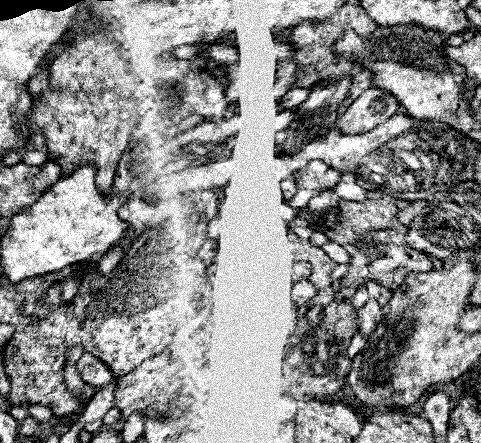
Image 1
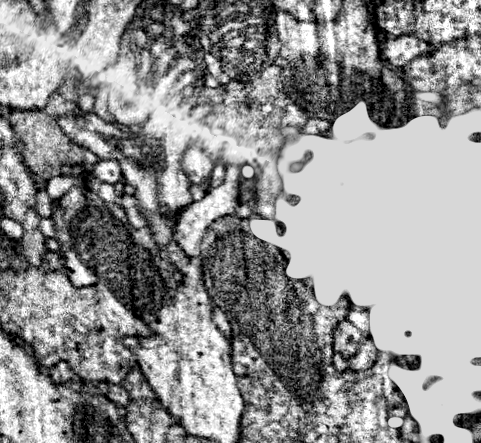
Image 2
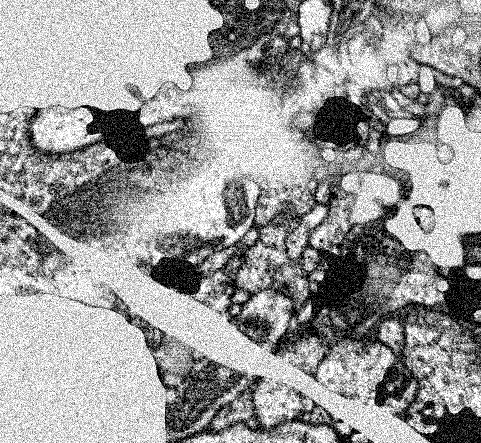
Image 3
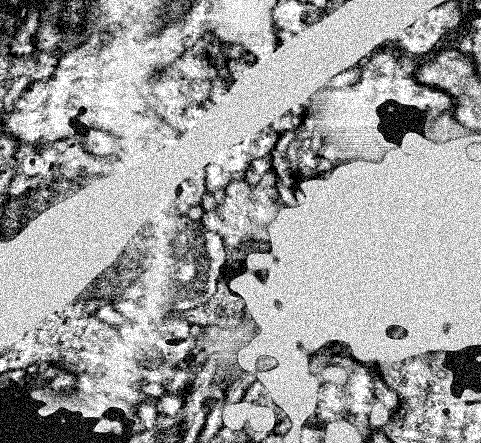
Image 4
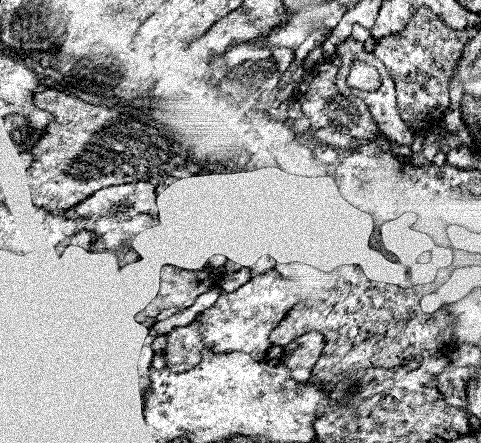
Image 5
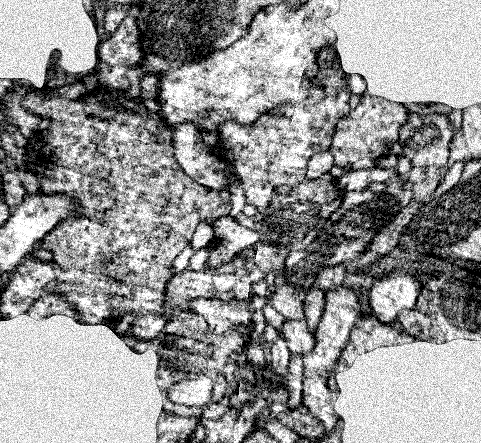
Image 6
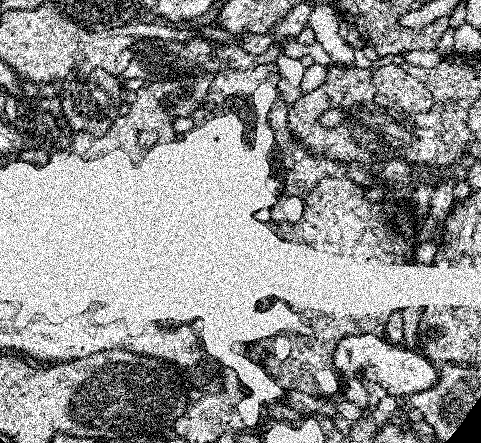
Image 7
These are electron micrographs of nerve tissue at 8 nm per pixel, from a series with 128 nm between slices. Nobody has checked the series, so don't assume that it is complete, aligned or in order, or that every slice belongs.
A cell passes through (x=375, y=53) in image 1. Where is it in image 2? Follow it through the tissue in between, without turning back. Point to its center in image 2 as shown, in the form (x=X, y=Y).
(x=107, y=11)

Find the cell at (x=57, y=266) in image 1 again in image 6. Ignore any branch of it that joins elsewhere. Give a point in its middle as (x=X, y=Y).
(x=290, y=53)

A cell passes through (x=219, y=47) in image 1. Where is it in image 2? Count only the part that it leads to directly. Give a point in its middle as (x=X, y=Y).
(x=60, y=185)

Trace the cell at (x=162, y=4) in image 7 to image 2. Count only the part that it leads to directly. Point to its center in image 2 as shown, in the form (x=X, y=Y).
(x=399, y=51)

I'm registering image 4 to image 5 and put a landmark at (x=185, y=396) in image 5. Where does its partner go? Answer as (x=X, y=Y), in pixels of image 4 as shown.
(x=194, y=7)

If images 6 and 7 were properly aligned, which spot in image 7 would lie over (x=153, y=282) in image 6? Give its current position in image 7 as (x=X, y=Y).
(x=357, y=196)

